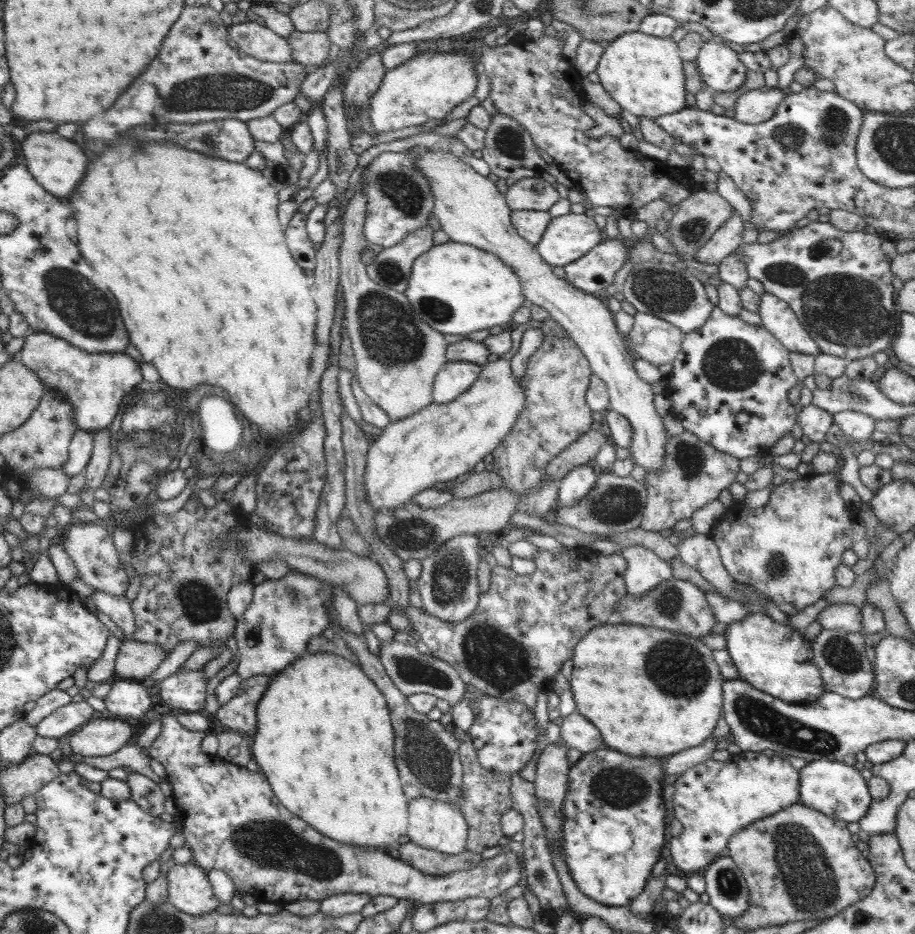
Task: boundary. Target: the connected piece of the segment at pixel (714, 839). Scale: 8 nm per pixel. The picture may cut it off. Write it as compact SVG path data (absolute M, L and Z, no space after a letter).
M737 750L725 761L710 758L686 770L676 778L672 798L674 816L682 823L683 830L679 836L670 840L672 862L684 872L702 872L718 857L724 856L728 840L734 832L799 802L800 772L776 754Z

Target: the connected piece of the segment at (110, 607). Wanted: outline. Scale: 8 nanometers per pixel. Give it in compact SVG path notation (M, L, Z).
M94 590L91 598L94 601L96 609L100 610L102 614L106 614L112 622L116 622L116 626L124 634L133 636L134 614L132 612L131 602L125 595L114 597Z

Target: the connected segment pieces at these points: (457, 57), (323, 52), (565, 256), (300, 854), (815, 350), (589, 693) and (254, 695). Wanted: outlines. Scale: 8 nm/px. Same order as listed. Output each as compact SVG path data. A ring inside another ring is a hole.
M475 52L415 54L402 64L388 69L376 93L370 97L369 111L372 130L376 134L400 130L408 126L421 126L425 122L441 120L458 105L474 95L478 76Z
M294 30L285 40L295 63L318 68L327 62L330 42L326 33Z
M569 212L552 217L535 248L552 266L563 266L590 253L604 239L593 217Z
M166 714L161 718L161 722L162 732L147 748L148 754L164 766L166 778L172 783L171 796L181 816L182 833L186 838L186 846L192 851L193 862L205 871L224 870L228 878L234 882L238 893L250 894L257 902L283 905L290 901L306 899L321 901L329 896L344 893L366 894L370 897L394 896L397 899L410 899L418 903L457 901L473 896L491 900L520 882L525 863L522 860L522 853L514 854L512 850L501 852L493 858L482 859L470 870L434 876L422 874L422 871L390 856L385 850L336 842L333 838L328 838L318 830L310 828L292 812L288 812L270 792L270 786L260 770L250 771L232 761L226 761L217 754L202 752L202 740L207 736L207 732L186 730L173 714Z
M765 292L761 295L759 315L764 328L789 351L814 356L821 353L818 344L806 332L787 302Z
M613 620L590 629L574 647L571 659L573 664L572 679L569 683L574 700L576 700L576 711L580 712L584 718L588 718L588 720L600 730L604 746L612 750L618 750L618 752L622 752L622 754L636 756L638 758L642 758L642 756L662 758L672 756L672 754L676 754L676 752L682 752L682 750L686 750L686 748L700 746L706 738L710 738L716 729L718 718L723 716L722 682L724 678L721 675L717 662L713 659L712 649L704 645L700 639L669 630L655 629L650 626L640 626Z
M260 674L243 679L236 695L228 703L220 705L216 718L241 735L254 732L257 723L256 704L266 692L271 678L272 676Z

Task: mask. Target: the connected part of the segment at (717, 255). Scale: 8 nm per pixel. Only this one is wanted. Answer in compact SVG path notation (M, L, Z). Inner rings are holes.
M732 209L732 215L727 221L724 221L718 230L710 237L710 240L698 250L696 256L699 262L705 264L716 264L722 261L726 256L732 255L736 248L742 243L742 232L744 230L744 220L736 209Z

